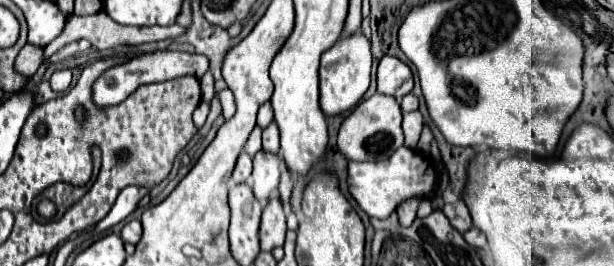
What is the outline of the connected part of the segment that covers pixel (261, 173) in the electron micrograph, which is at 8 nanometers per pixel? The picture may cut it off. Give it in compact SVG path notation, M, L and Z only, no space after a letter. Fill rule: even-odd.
M258 151L252 159L252 175L250 175L250 187L254 189L256 199L266 205L272 195L278 191L280 181L280 157L268 151Z

